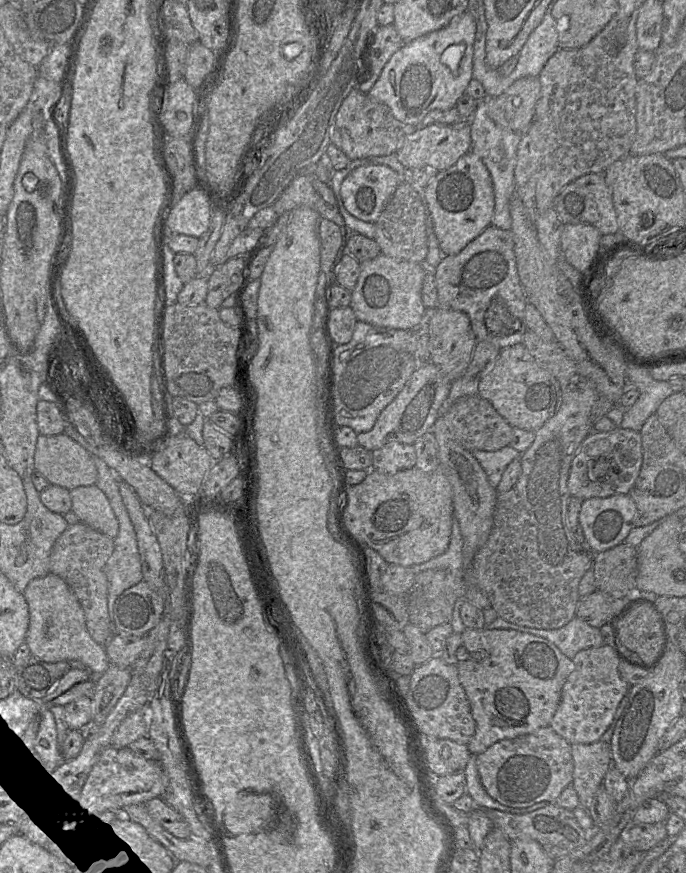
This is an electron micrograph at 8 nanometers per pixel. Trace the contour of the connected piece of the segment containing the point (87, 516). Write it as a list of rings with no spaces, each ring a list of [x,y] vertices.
[[[95,484],[70,490],[72,512],[89,527],[114,539],[119,530],[118,520],[104,494]]]

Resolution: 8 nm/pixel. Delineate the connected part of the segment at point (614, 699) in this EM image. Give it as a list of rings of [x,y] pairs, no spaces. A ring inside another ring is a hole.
[[[608,645],[583,649],[572,662],[573,669],[562,687],[550,727],[571,745],[590,744],[599,741],[605,733],[630,685],[621,677],[619,660]]]

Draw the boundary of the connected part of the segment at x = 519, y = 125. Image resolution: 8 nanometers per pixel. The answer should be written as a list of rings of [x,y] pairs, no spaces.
[[[523,77],[497,97],[487,97],[488,115],[500,127],[522,134],[530,126],[541,84],[538,77]]]

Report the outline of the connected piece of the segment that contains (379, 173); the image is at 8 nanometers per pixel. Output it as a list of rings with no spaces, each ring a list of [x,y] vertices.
[[[386,165],[360,166],[341,184],[344,206],[356,218],[375,222],[402,180],[396,171]]]

